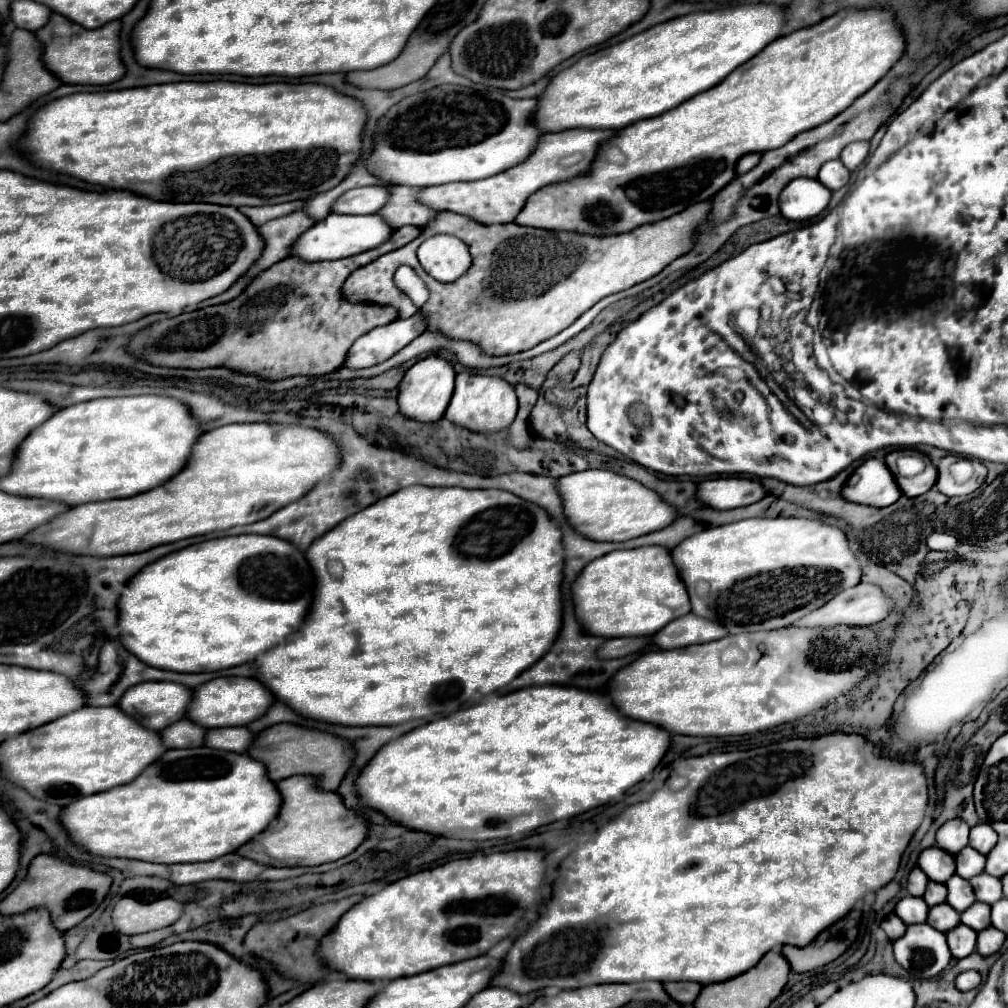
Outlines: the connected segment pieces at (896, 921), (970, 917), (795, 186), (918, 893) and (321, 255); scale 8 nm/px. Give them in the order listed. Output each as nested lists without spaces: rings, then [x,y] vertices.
[[[889,915],[883,923],[881,923],[881,929],[887,933],[887,937],[891,939],[891,941],[895,941],[895,939],[899,939],[901,935],[905,935],[905,923],[897,917],[897,915]]]
[[[973,903],[965,913],[961,913],[961,923],[971,927],[973,931],[981,931],[991,927],[991,907],[985,903]]]
[[[793,179],[779,195],[781,215],[789,221],[809,221],[819,217],[831,199],[831,191],[817,179]]]
[[[915,867],[915,869],[911,871],[911,875],[909,875],[909,881],[907,881],[907,891],[909,891],[909,895],[913,895],[913,897],[923,897],[927,883],[929,883],[927,875],[925,875],[919,867]]]
[[[327,215],[323,221],[315,223],[315,227],[311,227],[309,231],[305,231],[303,235],[297,237],[297,241],[293,243],[293,249],[289,255],[303,259],[303,261],[325,261],[325,259],[343,259],[349,255],[357,255],[361,251],[373,249],[377,245],[381,245],[385,239],[389,239],[389,231],[393,231],[379,215],[363,215],[363,217],[355,217],[355,215]]]

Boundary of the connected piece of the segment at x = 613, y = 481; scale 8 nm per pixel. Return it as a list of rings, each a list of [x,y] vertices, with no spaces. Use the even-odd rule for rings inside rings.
[[[593,469],[563,475],[557,479],[557,491],[563,499],[563,511],[569,527],[591,541],[629,541],[651,531],[659,531],[677,519],[677,515],[673,515],[673,507],[669,507],[669,503],[659,495],[653,495],[653,491],[641,487],[641,483],[613,471]]]

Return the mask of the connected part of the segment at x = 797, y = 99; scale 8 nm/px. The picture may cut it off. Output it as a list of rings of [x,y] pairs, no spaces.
[[[883,9],[841,11],[841,15],[823,19],[813,27],[775,39],[759,55],[749,59],[749,63],[737,67],[737,71],[725,77],[717,87],[687,99],[659,117],[617,129],[609,141],[601,143],[585,175],[551,183],[541,187],[541,191],[535,191],[527,199],[515,223],[547,231],[611,237],[677,215],[693,203],[715,197],[729,181],[733,181],[737,177],[737,161],[743,155],[777,149],[793,139],[793,135],[809,131],[809,127],[817,127],[845,111],[857,95],[863,95],[877,79],[881,79],[881,75],[885,75],[885,71],[893,67],[901,57],[903,47],[905,39],[901,29],[895,25],[893,13]]]

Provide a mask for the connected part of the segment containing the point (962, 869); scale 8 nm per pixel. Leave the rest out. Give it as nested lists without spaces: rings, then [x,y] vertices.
[[[965,847],[961,855],[955,855],[955,861],[957,861],[957,875],[963,879],[971,879],[985,871],[985,857],[973,851],[973,847]]]

